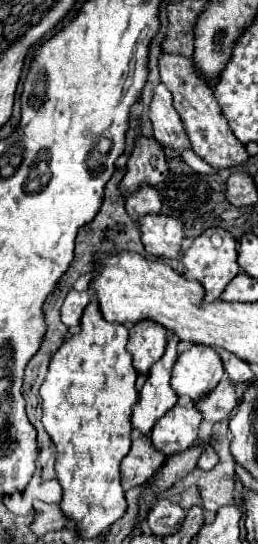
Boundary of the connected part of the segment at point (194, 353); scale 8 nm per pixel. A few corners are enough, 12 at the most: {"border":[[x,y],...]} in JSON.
{"border":[[195,345],[179,355],[171,387],[199,401],[225,369],[219,353]]}

